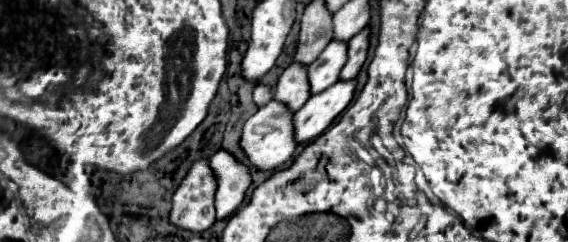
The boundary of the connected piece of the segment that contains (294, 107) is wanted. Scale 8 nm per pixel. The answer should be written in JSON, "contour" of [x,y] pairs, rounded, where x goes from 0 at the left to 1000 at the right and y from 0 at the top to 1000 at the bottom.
{"contour":[[[518,256],[511,264],[489,347],[486,347],[486,413],[500,421],[514,463],[525,463],[535,421],[546,405],[546,339],[542,339],[542,273]]]}

